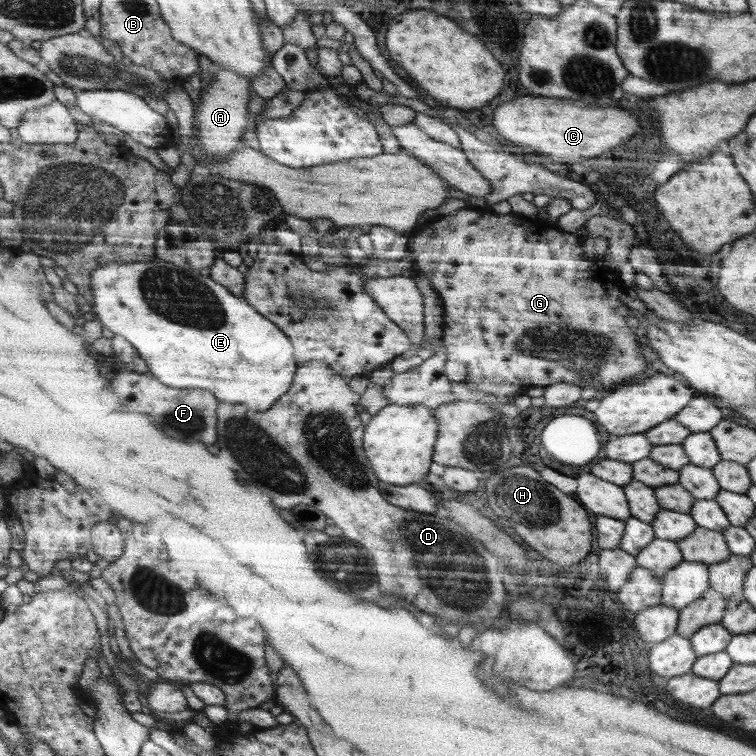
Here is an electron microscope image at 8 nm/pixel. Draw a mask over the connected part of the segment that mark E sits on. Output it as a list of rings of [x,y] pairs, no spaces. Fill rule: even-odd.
[[[154,257],[146,263],[102,265],[96,267],[91,278],[92,304],[103,328],[126,338],[162,384],[170,388],[204,388],[219,402],[240,402],[252,410],[268,410],[290,391],[299,370],[291,339],[243,297],[237,297],[210,276]]]

